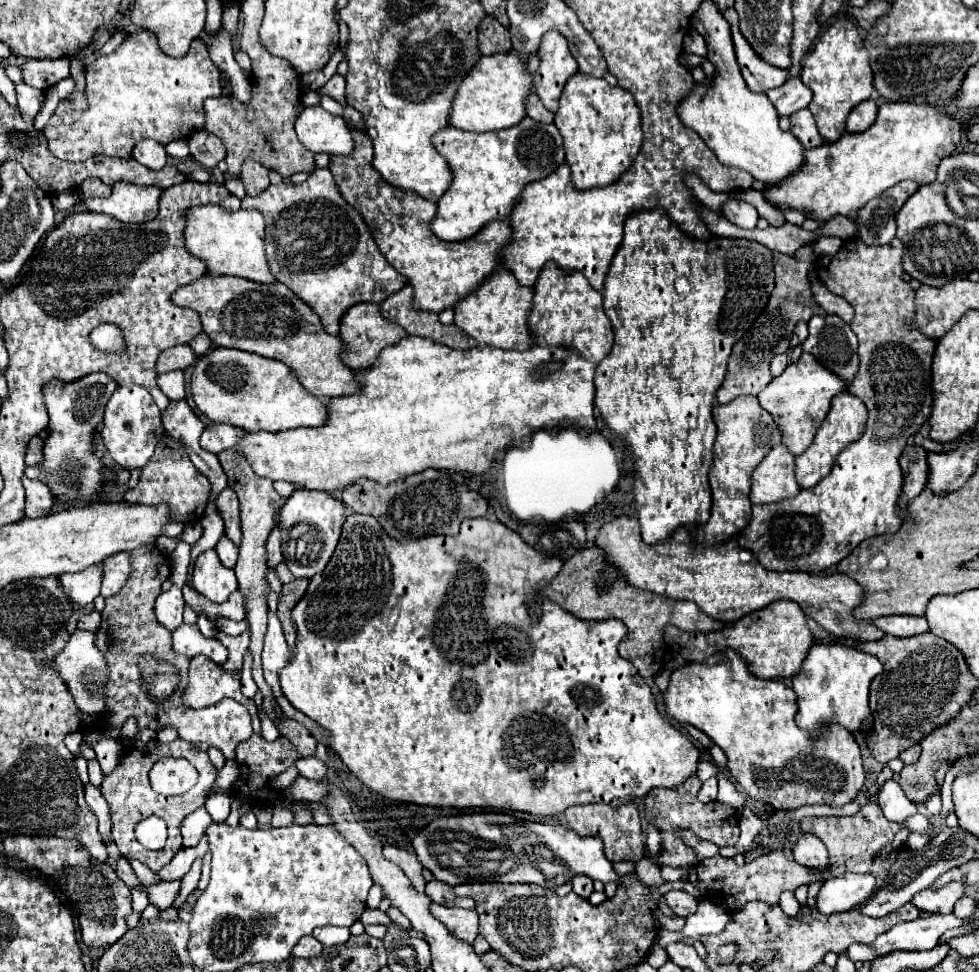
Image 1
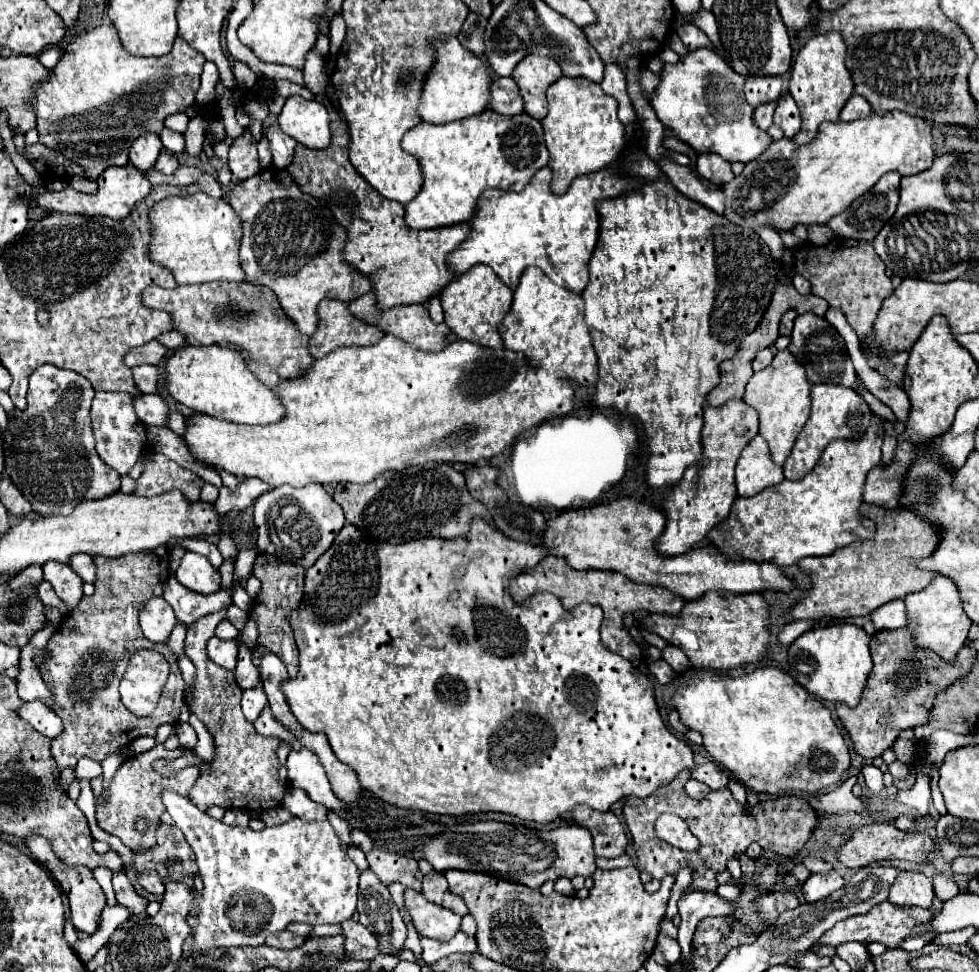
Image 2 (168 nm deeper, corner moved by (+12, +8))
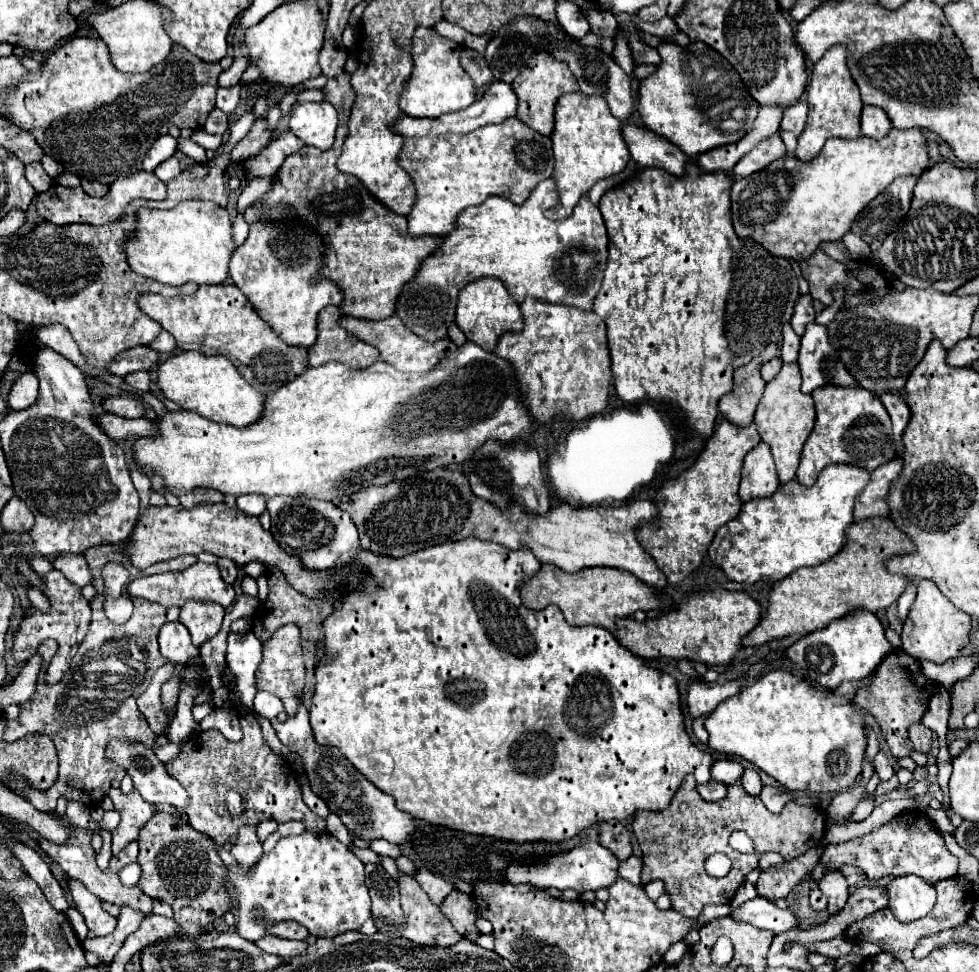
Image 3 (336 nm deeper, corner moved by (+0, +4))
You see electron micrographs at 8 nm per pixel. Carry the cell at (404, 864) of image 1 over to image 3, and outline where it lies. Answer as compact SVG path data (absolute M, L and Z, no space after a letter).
M418 868L416 874L414 874L414 878L424 888L424 892L430 896L430 900L434 904L438 904L438 906L442 904L444 896L448 896L448 892L454 890L454 884L452 882L446 882L440 876L436 876L436 874L432 874L432 872L424 870L424 868Z

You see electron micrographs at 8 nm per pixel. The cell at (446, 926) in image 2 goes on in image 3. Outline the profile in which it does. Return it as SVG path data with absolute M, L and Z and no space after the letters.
M402 874L398 886L402 908L408 920L402 932L404 938L414 944L428 946L454 946L458 940L462 940L442 910L428 900L428 894L420 888L414 876Z

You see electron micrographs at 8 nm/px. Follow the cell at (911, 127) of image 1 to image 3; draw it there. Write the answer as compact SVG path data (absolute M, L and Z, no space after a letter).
M892 128L882 140L860 136L856 140L828 138L822 152L808 162L796 156L782 156L770 162L764 170L738 180L730 188L732 198L732 222L740 238L752 238L762 244L768 252L776 256L806 260L824 240L840 240L856 220L856 216L866 208L878 194L882 194L894 178L898 176L920 176L930 166L928 140L922 128L898 130Z

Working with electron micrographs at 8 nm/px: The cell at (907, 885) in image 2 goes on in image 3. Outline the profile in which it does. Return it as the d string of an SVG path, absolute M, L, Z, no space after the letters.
M900 876L888 886L890 910L900 922L912 922L926 916L936 904L936 890L920 876Z

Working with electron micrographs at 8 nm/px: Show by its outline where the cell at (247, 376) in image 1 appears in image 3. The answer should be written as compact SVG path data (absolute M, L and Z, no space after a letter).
M200 352L172 356L158 368L158 386L168 400L174 400L184 410L196 412L212 422L250 426L264 416L264 394L252 388L226 356L204 356Z

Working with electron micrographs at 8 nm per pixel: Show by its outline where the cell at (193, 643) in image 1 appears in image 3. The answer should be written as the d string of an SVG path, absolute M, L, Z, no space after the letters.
M254 632L228 634L226 666L236 678L236 690L242 705L252 711L256 682L254 672L262 660L262 642L256 640Z

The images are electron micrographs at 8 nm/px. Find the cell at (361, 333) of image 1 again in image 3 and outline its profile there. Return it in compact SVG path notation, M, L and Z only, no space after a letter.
M328 306L318 316L318 340L308 348L310 366L322 366L330 360L348 362L352 368L366 368L380 356L378 348L350 336L340 326L340 306Z

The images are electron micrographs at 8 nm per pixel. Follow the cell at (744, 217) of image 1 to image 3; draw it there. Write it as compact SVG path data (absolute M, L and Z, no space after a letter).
M624 124L624 140L638 166L662 168L674 176L686 174L686 164L688 164L686 154L666 138L652 134L650 130L640 126Z

